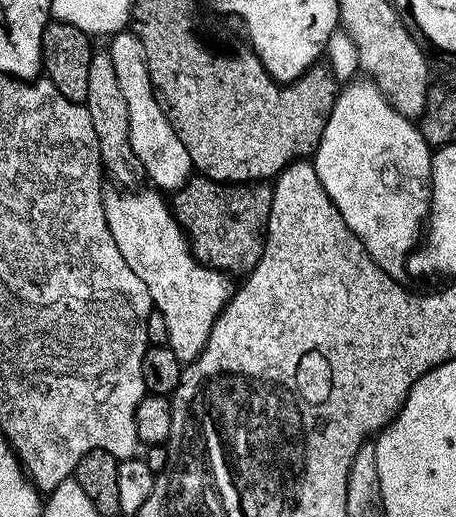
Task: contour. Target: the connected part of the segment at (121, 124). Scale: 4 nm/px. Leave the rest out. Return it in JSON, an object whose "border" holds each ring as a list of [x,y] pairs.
{"border":[[[107,50],[94,51],[90,67],[90,83],[87,90],[87,102],[85,105],[91,114],[91,122],[95,127],[95,134],[99,137],[99,146],[102,165],[106,173],[116,181],[114,182],[121,188],[135,188],[140,185],[139,180],[145,178],[145,169],[142,168],[138,161],[138,156],[134,154],[134,150],[130,142],[130,109],[127,108],[127,100],[124,99],[123,90],[119,87],[119,78],[115,73],[114,60]]]}

